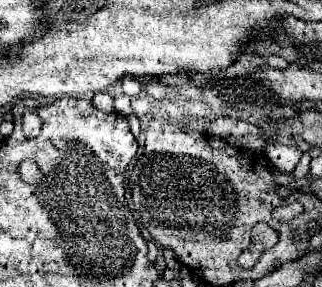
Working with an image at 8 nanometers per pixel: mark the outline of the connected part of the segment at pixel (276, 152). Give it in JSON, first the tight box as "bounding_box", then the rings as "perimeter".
{"bounding_box":[266,143,302,173],"perimeter":[[[272,143],[268,145],[268,151],[266,151],[268,159],[274,163],[274,167],[282,173],[292,173],[296,163],[300,161],[302,157],[302,151],[294,145],[284,145],[284,143]]]}

